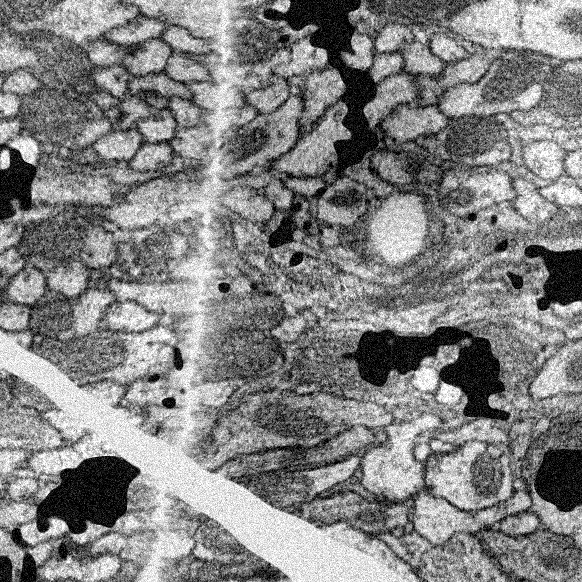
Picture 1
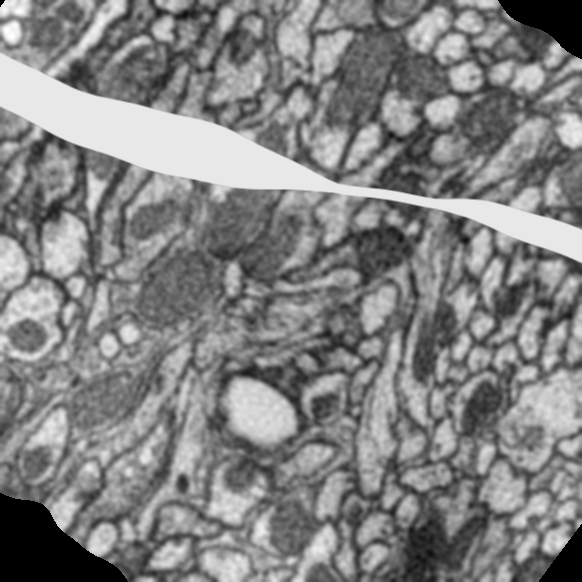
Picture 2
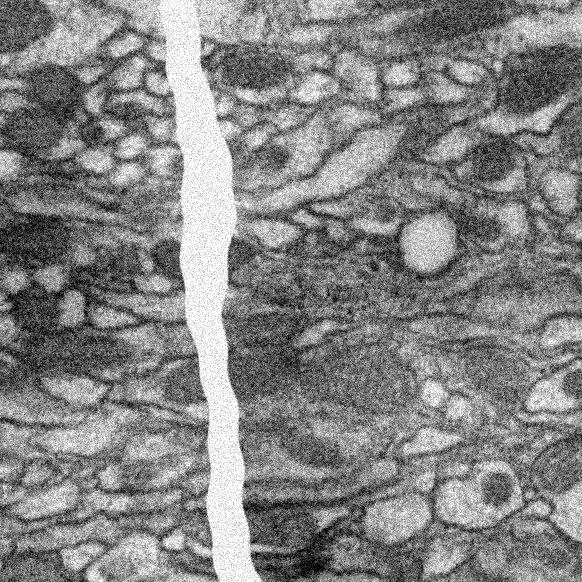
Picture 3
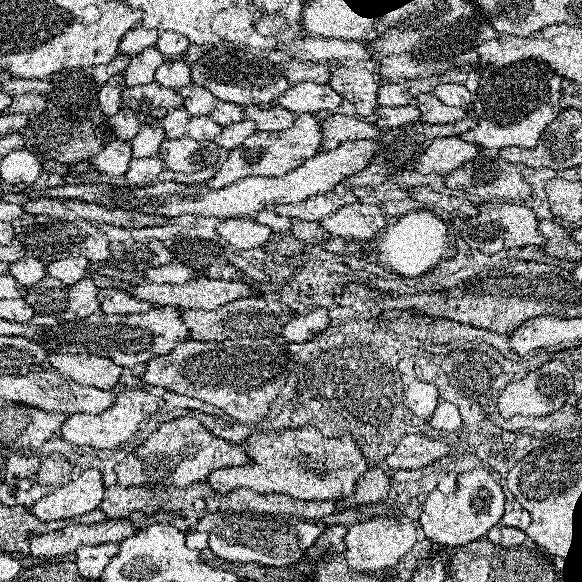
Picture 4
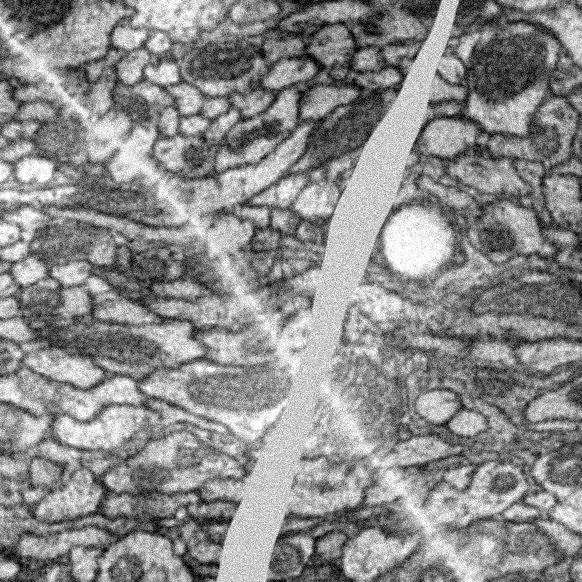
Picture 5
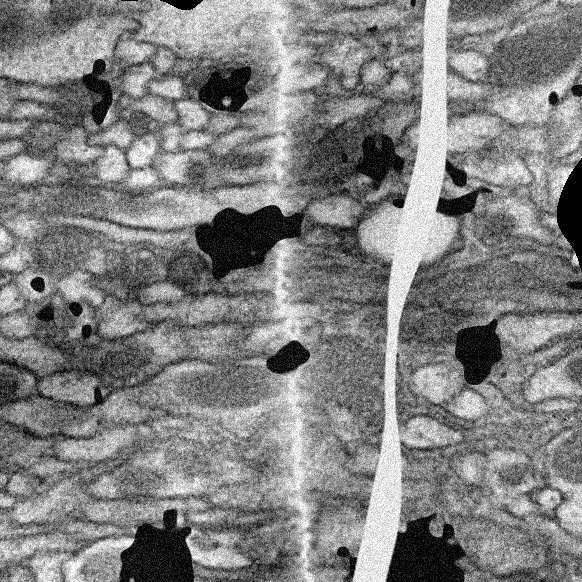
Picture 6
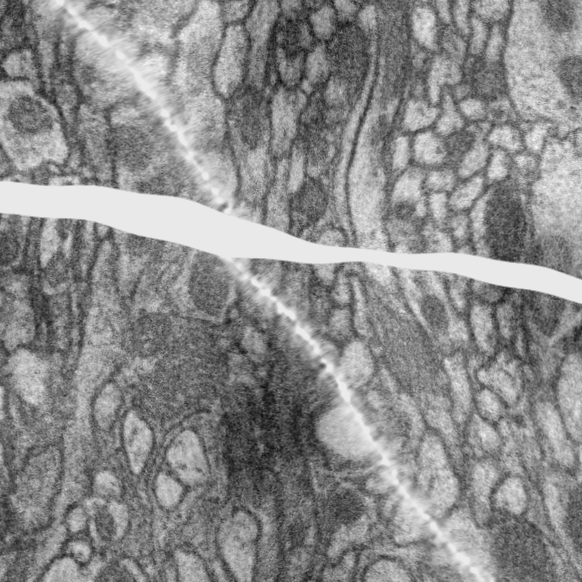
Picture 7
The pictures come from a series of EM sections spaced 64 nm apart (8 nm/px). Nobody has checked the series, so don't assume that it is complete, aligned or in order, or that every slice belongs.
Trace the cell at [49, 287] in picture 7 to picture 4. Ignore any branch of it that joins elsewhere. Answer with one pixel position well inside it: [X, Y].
[238, 538]

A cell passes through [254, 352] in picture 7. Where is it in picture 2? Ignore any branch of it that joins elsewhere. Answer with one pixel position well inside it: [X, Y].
[233, 274]

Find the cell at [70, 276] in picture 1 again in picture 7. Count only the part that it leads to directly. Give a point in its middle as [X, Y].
[315, 65]

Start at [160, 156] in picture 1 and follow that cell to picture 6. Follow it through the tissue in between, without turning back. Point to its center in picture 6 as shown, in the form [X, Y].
[142, 180]

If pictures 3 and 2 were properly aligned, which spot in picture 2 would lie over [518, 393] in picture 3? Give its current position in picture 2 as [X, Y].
[77, 409]

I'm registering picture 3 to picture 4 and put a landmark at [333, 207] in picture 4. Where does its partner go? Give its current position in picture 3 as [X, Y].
[365, 204]

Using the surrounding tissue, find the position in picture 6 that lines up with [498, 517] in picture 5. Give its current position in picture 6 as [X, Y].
[506, 514]

